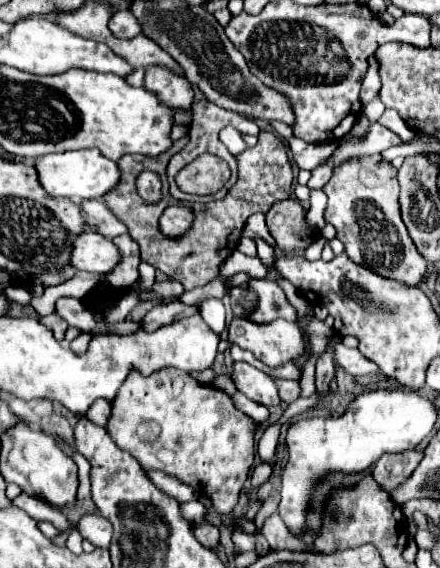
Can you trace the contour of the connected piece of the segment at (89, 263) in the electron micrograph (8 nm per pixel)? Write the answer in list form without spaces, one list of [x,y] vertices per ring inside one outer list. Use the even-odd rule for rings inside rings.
[[[95,231],[83,233],[79,241],[75,241],[75,249],[71,253],[71,263],[75,269],[91,271],[97,275],[111,273],[121,261],[121,251],[113,243],[113,239],[103,237]]]

